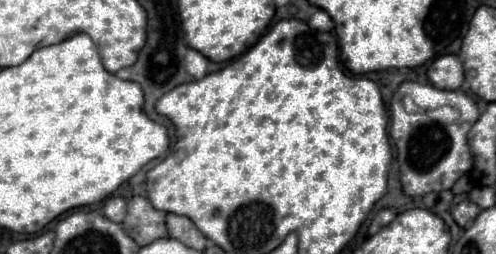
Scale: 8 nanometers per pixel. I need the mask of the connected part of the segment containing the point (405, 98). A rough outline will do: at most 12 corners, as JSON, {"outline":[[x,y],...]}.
{"outline":[[405,81],[390,103],[402,189],[472,169],[474,99]]}

